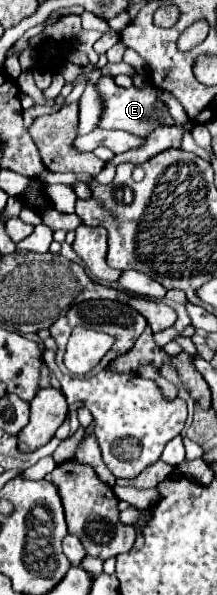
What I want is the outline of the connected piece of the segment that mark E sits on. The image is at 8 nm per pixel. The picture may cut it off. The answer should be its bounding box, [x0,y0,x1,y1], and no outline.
[98,75,176,137]

